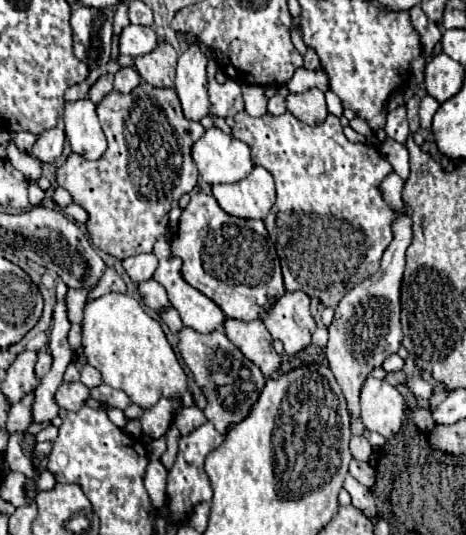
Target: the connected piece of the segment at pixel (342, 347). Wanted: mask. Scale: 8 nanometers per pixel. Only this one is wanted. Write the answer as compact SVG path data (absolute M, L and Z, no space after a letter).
M403 216L395 222L395 236L387 252L383 254L379 272L375 272L375 276L367 278L363 284L357 284L343 296L343 300L335 308L335 320L329 328L329 342L325 346L325 356L329 360L329 368L333 370L337 378L337 384L341 386L347 398L349 414L353 420L351 424L353 434L365 432L359 420L359 388L363 386L363 380L375 366L381 366L383 360L389 354L397 352L397 348L401 346L403 332L401 332L401 322L399 322L399 312L401 312L399 310L399 288L401 288L401 276L403 276L403 266L405 266L405 250L409 244L411 244L411 220L409 216Z

